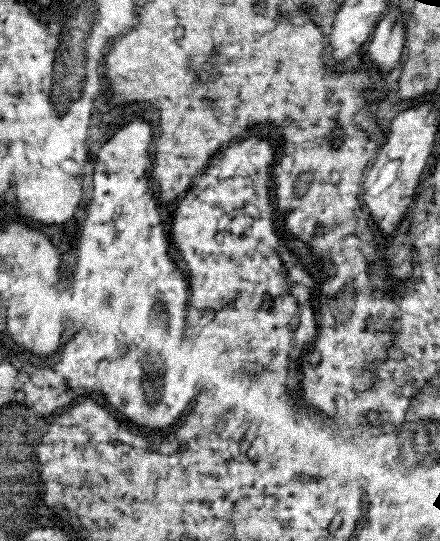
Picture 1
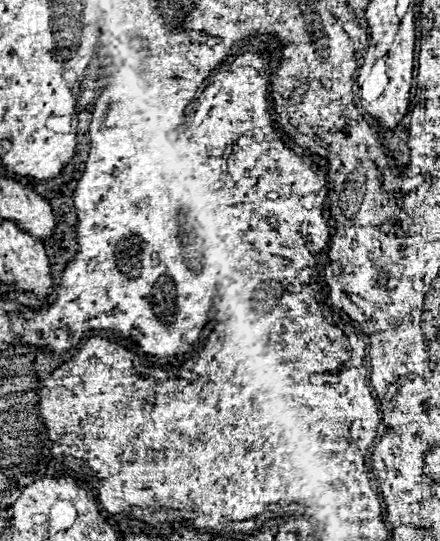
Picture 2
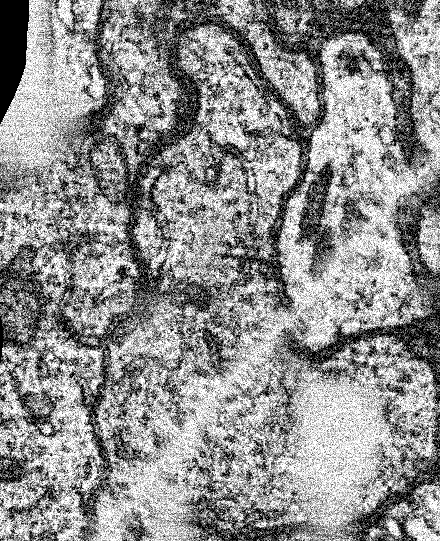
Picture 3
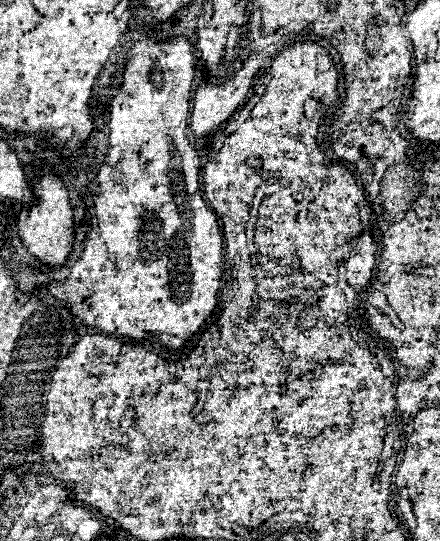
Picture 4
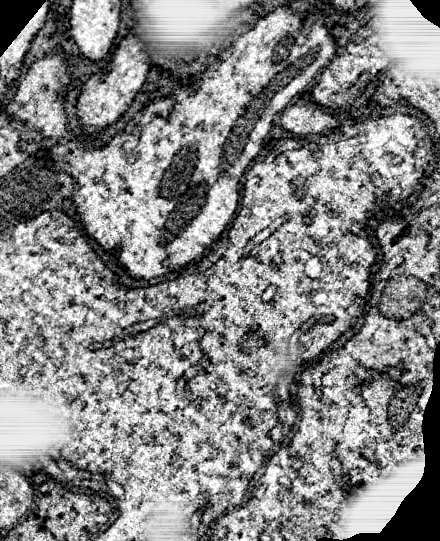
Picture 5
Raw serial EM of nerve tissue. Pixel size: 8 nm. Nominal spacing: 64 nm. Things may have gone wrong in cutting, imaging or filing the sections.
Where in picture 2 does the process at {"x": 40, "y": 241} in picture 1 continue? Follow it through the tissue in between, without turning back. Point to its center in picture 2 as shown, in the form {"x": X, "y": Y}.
{"x": 11, "y": 202}

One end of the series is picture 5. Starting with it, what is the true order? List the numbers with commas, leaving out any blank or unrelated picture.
5, 4, 3, 2, 1

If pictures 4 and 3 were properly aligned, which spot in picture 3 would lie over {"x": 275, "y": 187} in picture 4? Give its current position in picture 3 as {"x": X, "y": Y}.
{"x": 231, "y": 162}

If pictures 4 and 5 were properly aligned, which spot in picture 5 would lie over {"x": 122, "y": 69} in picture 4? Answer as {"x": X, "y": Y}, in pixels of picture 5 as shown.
{"x": 255, "y": 33}

